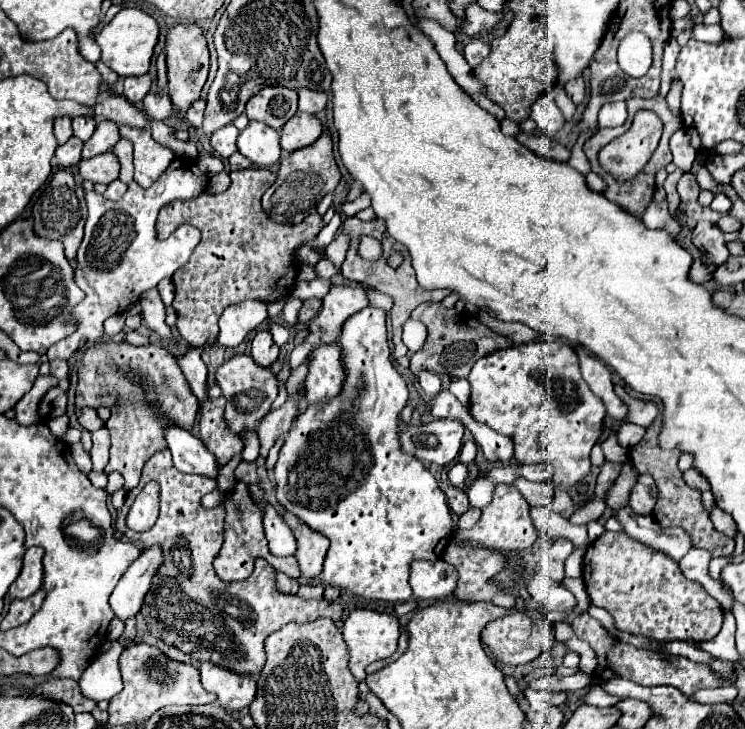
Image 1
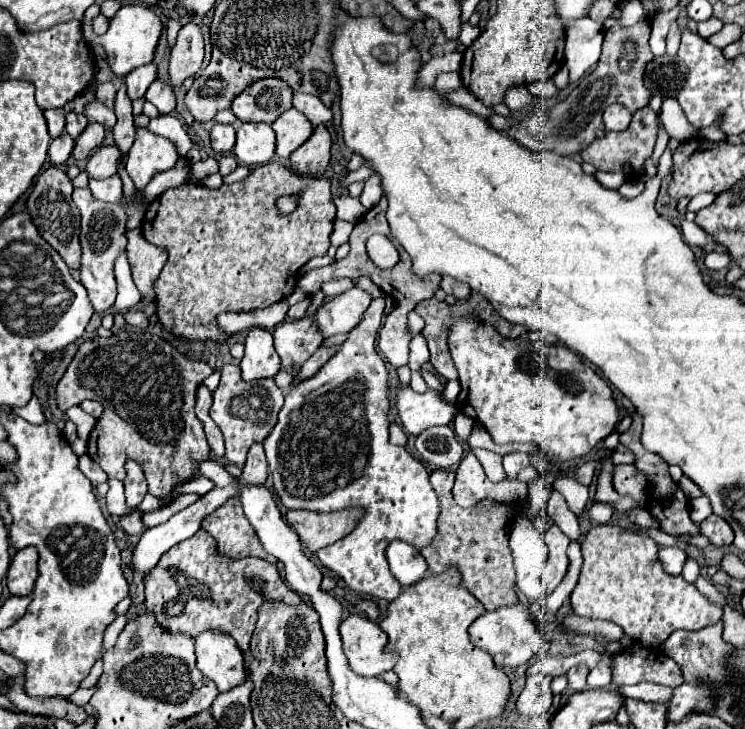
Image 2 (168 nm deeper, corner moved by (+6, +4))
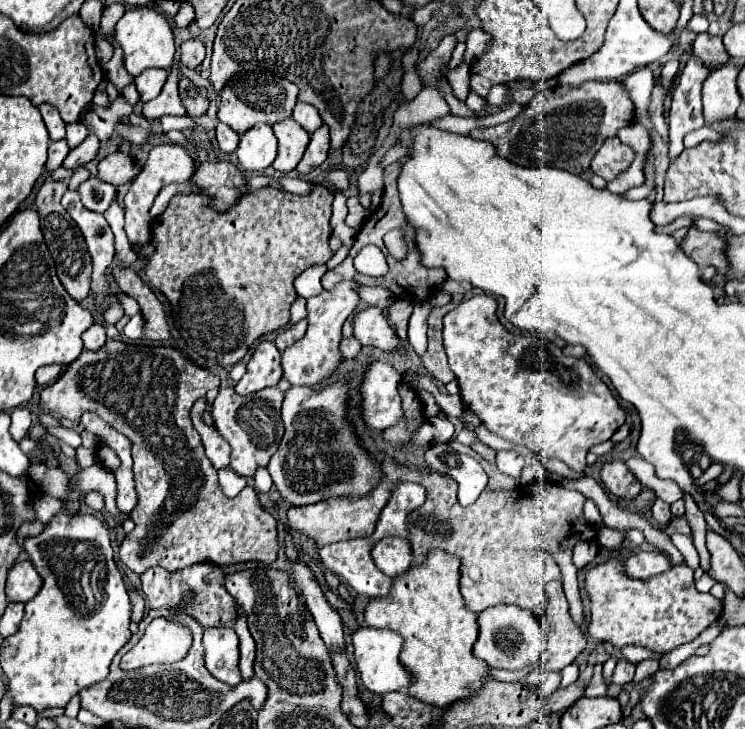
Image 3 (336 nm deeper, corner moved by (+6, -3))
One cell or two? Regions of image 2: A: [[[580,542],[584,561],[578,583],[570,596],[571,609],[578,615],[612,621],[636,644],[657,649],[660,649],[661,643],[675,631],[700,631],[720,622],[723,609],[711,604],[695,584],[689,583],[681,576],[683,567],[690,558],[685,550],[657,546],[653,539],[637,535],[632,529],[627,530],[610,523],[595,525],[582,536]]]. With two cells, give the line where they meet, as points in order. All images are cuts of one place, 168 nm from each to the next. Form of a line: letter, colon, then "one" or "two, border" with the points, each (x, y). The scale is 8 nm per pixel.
A: two, border (659, 546), (656, 555), (662, 566), (671, 574), (680, 576)

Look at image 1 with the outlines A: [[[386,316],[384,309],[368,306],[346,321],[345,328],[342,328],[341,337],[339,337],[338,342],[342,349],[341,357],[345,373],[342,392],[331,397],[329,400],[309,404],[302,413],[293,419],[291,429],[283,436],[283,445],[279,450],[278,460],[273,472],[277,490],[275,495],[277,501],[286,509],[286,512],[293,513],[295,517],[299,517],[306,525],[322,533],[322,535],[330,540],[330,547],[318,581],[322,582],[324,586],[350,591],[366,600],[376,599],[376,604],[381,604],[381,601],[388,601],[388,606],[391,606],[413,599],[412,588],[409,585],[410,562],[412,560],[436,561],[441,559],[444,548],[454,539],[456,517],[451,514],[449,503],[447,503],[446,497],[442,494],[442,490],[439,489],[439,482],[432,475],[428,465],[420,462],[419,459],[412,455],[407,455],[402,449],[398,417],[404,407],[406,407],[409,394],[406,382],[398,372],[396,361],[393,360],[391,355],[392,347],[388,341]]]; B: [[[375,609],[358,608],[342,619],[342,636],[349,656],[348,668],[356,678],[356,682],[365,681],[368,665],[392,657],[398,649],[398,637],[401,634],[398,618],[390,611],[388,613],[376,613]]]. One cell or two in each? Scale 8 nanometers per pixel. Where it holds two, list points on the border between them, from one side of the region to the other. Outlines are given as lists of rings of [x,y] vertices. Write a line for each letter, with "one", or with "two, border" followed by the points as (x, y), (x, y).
A: one
B: one

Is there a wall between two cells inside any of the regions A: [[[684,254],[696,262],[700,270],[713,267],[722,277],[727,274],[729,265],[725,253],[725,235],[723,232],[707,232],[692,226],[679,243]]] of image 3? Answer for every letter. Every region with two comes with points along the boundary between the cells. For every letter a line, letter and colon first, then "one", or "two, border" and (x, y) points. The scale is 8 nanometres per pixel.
A: one

